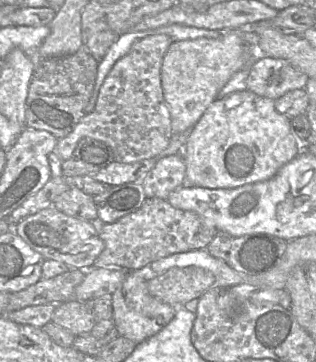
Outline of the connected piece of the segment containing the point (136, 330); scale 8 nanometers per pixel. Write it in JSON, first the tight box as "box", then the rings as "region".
{"box":[111,270,183,344],"region":[[[148,270],[147,271],[127,271],[127,275],[126,275],[124,281],[119,286],[119,288],[111,295],[112,306],[113,306],[113,321],[118,330],[119,336],[125,337],[125,338],[135,342],[136,344],[140,344],[140,343],[146,341],[147,339],[151,338],[152,336],[156,335],[158,332],[160,332],[165,326],[167,326],[172,321],[172,319],[174,318],[174,316],[176,314],[177,309],[183,308],[183,307],[174,307],[172,305],[164,303],[164,302],[156,299],[155,297],[151,296],[147,289],[147,272],[148,272]]]}

